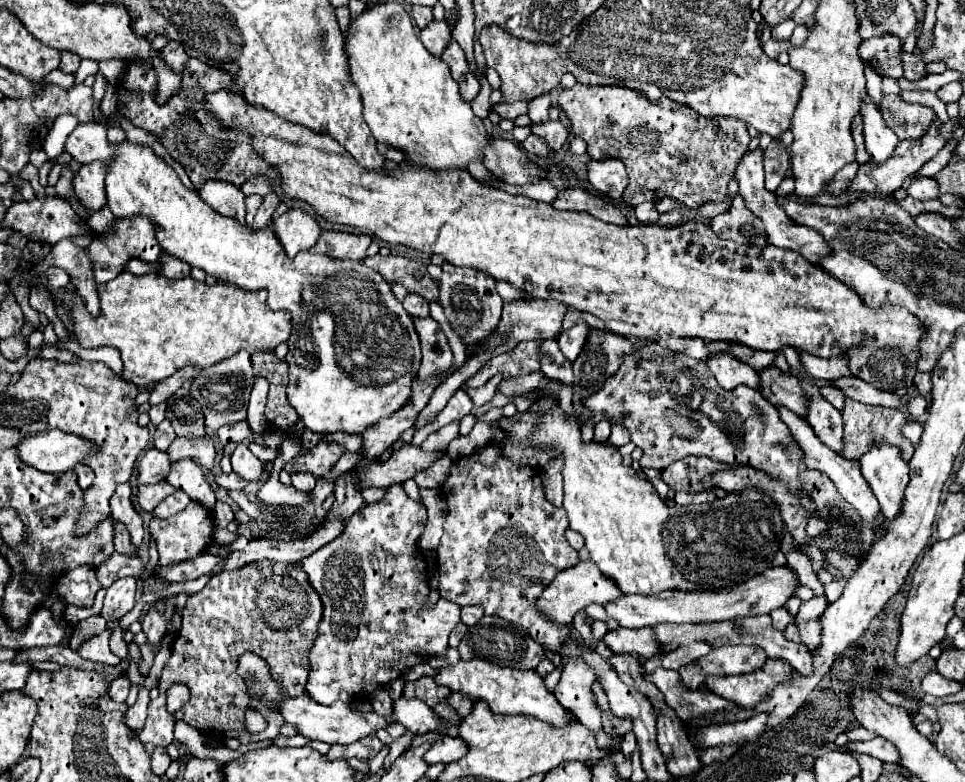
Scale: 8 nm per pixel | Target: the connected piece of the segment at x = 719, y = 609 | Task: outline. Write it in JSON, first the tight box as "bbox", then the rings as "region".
{"bbox":[605,565,801,627],"region":[[[777,565],[767,569],[767,573],[761,573],[759,577],[753,577],[751,581],[745,581],[733,589],[719,589],[719,591],[695,591],[695,593],[683,593],[683,591],[667,591],[661,595],[623,595],[615,601],[609,601],[605,605],[605,611],[609,617],[613,617],[621,627],[651,627],[655,623],[705,623],[705,621],[727,621],[735,617],[747,617],[747,615],[763,615],[771,613],[777,607],[783,607],[789,597],[801,587],[799,575],[789,565]]]}

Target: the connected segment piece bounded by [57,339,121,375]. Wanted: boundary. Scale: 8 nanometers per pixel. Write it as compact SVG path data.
M57 339L57 345L61 349L69 349L71 353L75 353L81 359L87 361L103 361L105 365L109 365L117 375L121 373L121 357L119 351L115 347L97 347L97 349L83 349L79 343L75 343L73 339Z

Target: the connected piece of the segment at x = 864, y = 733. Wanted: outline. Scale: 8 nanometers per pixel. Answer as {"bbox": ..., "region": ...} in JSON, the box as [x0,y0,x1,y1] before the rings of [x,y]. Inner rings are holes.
{"bbox":[845,726,876,741],"region":[[[859,726],[852,729],[847,729],[845,734],[848,737],[848,741],[868,741],[876,736],[875,733],[866,730],[865,728]]]}

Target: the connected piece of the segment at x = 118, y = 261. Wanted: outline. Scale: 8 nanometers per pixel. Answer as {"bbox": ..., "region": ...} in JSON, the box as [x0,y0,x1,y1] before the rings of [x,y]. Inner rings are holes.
{"bbox":[87,215,159,283],"region":[[[135,215],[135,217],[115,217],[113,219],[113,231],[99,235],[93,239],[87,249],[91,253],[91,259],[95,261],[95,281],[97,283],[107,283],[117,277],[125,269],[125,263],[131,257],[143,259],[143,261],[157,261],[159,259],[159,243],[155,237],[155,223],[149,221],[149,217]]]}

